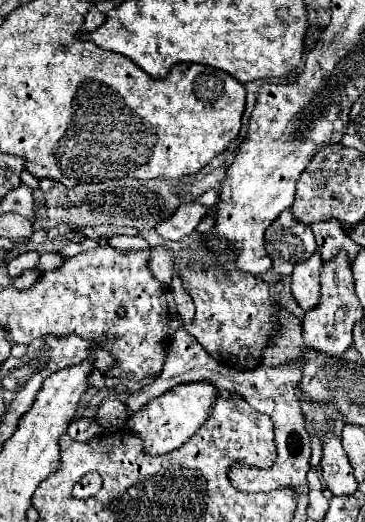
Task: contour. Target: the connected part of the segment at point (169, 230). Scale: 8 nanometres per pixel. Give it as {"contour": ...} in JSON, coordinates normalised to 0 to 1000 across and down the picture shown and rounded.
{"contour":[[[518,387],[518,391],[496,391],[463,418],[441,421],[425,433],[425,444],[452,456],[452,460],[496,460],[507,452],[518,452],[534,433],[545,429],[545,421],[573,406],[573,398]]]}

